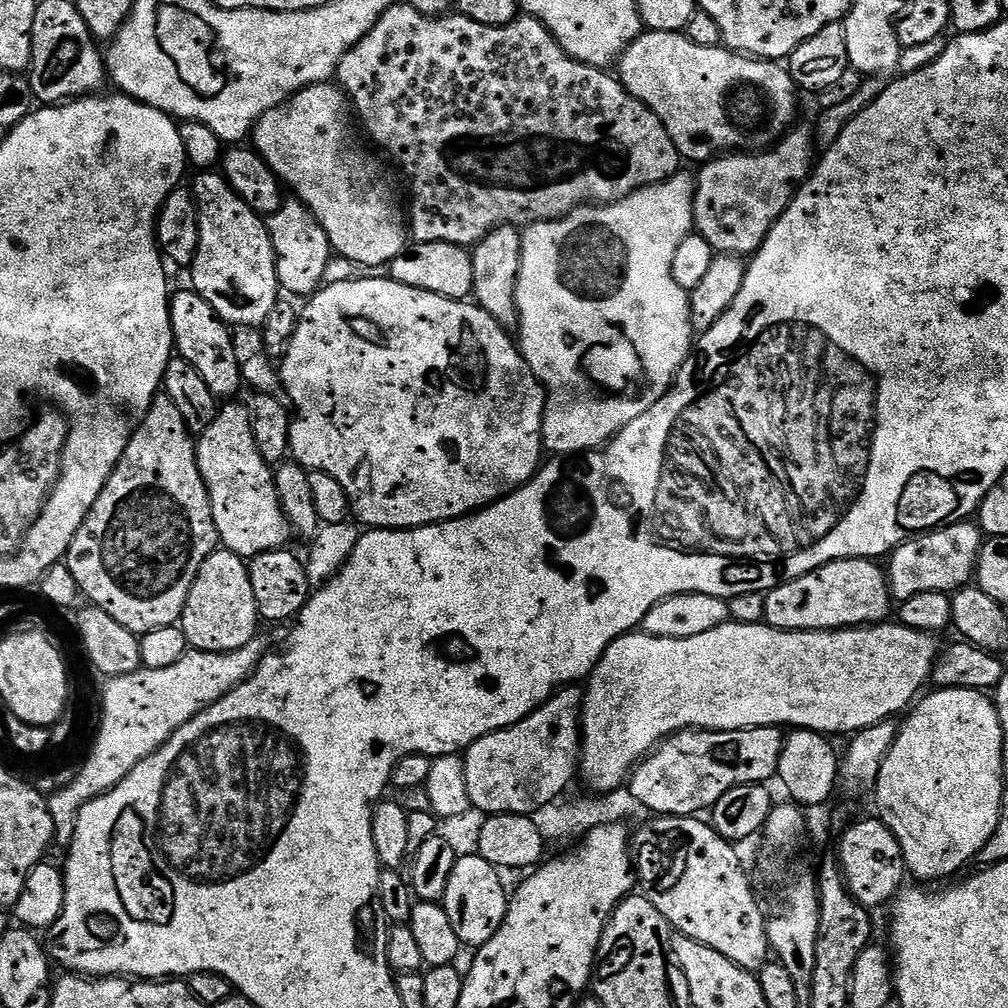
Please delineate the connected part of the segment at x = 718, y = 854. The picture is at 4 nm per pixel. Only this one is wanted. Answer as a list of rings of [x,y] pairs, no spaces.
[[[662,816],[641,830],[640,836],[633,835],[630,851],[634,857],[634,876],[639,891],[659,912],[679,935],[690,938],[710,950],[718,950],[722,958],[730,958],[740,968],[753,974],[770,960],[768,946],[768,926],[766,912],[760,909],[752,884],[744,873],[744,864],[729,841],[716,833],[711,823],[696,816]]]

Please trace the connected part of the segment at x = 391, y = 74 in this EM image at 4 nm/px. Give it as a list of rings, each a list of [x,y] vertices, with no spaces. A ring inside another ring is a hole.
[[[407,2],[390,6],[374,22],[374,30],[362,38],[336,65],[335,79],[343,88],[355,115],[364,123],[368,136],[380,148],[385,148],[400,163],[408,188],[412,191],[412,208],[407,209],[406,220],[410,225],[410,236],[415,243],[446,242],[461,246],[474,246],[494,229],[504,224],[527,226],[541,224],[543,220],[559,220],[575,208],[584,205],[614,204],[632,192],[651,184],[663,184],[682,168],[680,151],[674,146],[666,126],[645,106],[629,94],[611,71],[591,68],[572,60],[562,50],[560,43],[552,37],[550,30],[530,15],[517,15],[506,26],[482,26],[459,14],[426,16],[418,14]]]

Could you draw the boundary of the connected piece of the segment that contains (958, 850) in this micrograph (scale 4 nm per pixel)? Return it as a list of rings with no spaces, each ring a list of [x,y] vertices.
[[[936,688],[928,697],[926,696],[903,717],[903,720],[905,719],[904,724],[902,720],[896,734],[896,740],[890,746],[890,750],[882,762],[882,770],[878,774],[874,789],[876,808],[880,811],[877,812],[879,819],[883,820],[886,827],[892,831],[894,838],[898,838],[898,846],[902,846],[905,869],[911,875],[913,872],[920,879],[917,881],[920,882],[944,880],[947,876],[954,875],[963,864],[971,865],[975,861],[978,850],[982,850],[982,846],[986,846],[990,834],[994,834],[994,826],[998,826],[998,810],[1002,806],[1002,794],[1006,791],[1006,784],[1004,784],[1006,769],[1002,766],[1002,754],[1006,750],[1006,741],[1002,738],[1002,726],[998,722],[995,703],[989,697],[987,700],[984,697],[987,695],[983,691],[974,688]]]

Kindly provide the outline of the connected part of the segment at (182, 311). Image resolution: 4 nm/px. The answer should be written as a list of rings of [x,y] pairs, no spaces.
[[[195,290],[180,292],[170,300],[170,322],[172,323],[172,342],[175,351],[206,381],[206,386],[218,398],[236,398],[242,389],[238,361],[234,354],[232,341],[233,329],[225,324],[218,313],[212,309],[210,302],[202,298]]]

